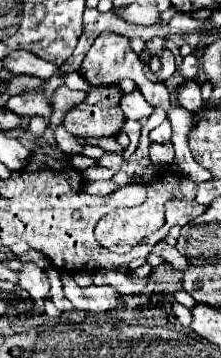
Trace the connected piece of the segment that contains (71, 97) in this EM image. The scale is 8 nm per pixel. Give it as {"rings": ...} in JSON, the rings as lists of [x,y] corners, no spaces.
{"rings":[[[59,86],[57,92],[53,94],[53,116],[51,116],[51,124],[45,132],[45,136],[49,136],[51,142],[55,142],[51,136],[53,136],[53,130],[63,122],[63,116],[75,106],[75,104],[81,104],[85,100],[85,92],[77,92],[77,90],[71,90],[67,86]]]}

